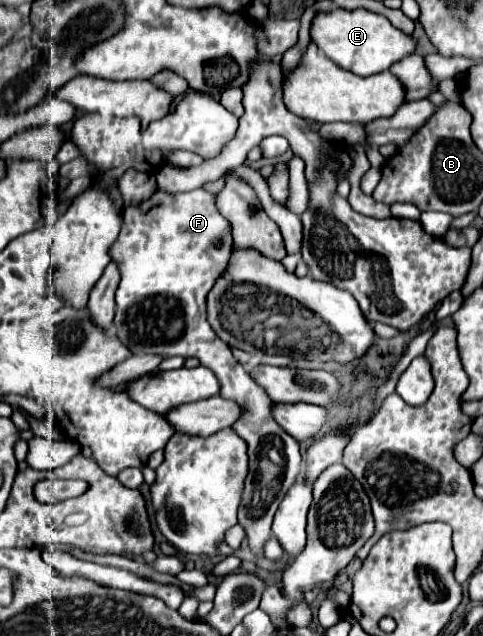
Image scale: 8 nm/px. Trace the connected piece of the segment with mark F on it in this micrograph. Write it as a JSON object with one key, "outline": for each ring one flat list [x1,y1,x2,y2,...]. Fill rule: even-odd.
{"outline":[[157,189,147,201,131,207,123,207,123,221,121,221,121,233,111,247,111,261,119,261,119,289,117,289,117,307,115,307,115,327,117,337,131,349,133,355,163,355,163,357,197,357,203,367,211,369,215,377,219,379,219,395,227,397,231,401,239,401,243,405,243,417,231,425,243,441,247,441,247,455,249,455,249,473,245,477,243,485,243,501,239,503,239,525,247,533,249,549,255,557,263,555,263,545,267,539,271,539,271,523,273,515,291,489,291,485,297,481,299,475,299,443,285,433,271,417,271,399,267,397,265,389,259,387,245,367,231,355,231,349,227,343,223,343,205,317,205,297,207,291,213,287,217,277,227,269,227,261,233,249,233,237,231,237,231,225,227,219,221,217,221,213,215,207,215,197,205,189,195,189,187,193,163,193]]}

